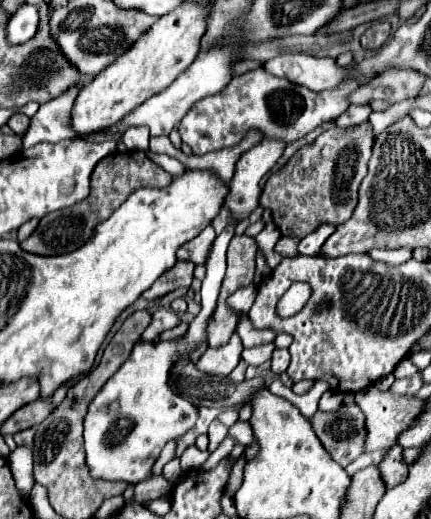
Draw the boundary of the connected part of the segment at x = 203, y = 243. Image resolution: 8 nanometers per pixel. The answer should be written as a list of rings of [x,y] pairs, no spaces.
[[[209,224],[207,228],[203,228],[199,232],[199,236],[195,236],[193,240],[185,242],[179,250],[177,250],[177,258],[179,260],[191,260],[195,264],[203,264],[207,258],[207,252],[211,250],[211,244],[215,240],[215,230]]]

